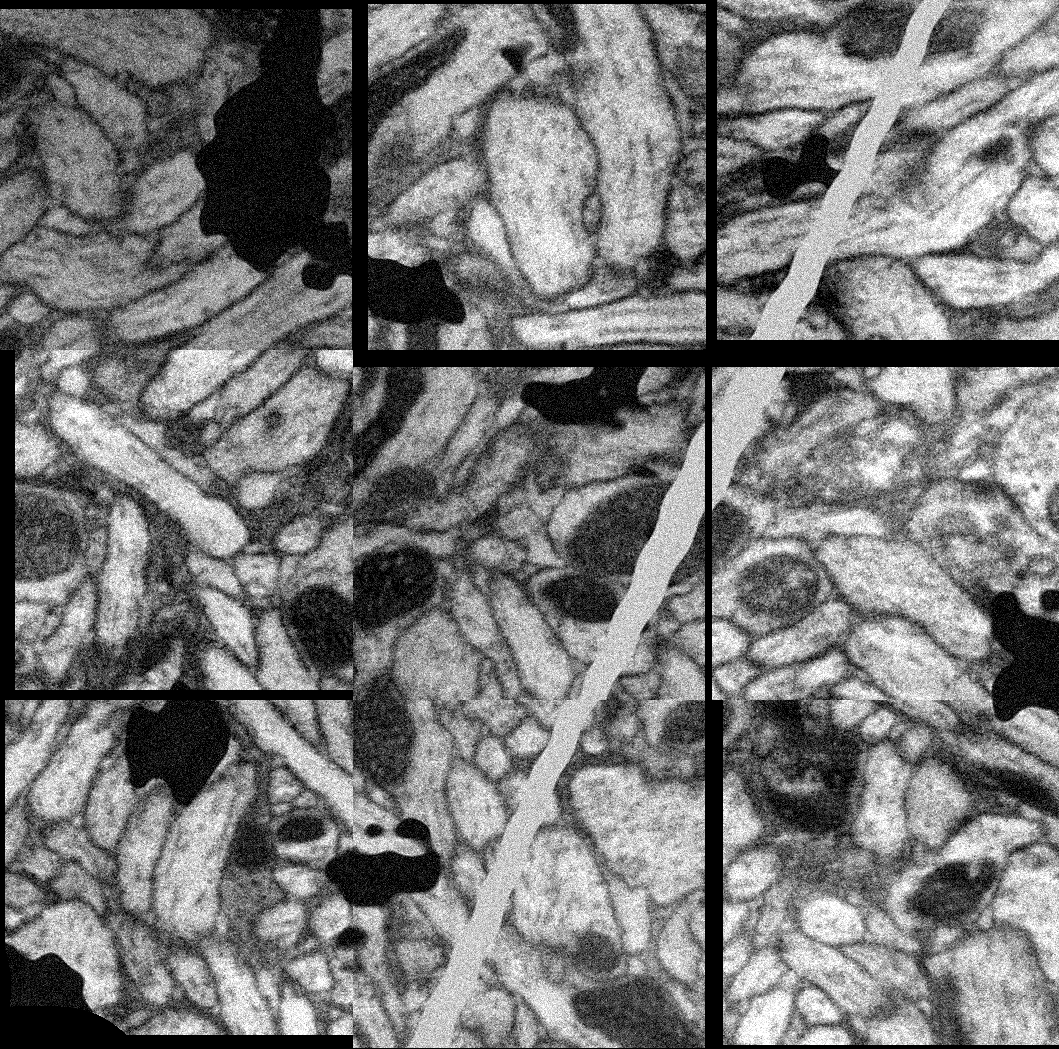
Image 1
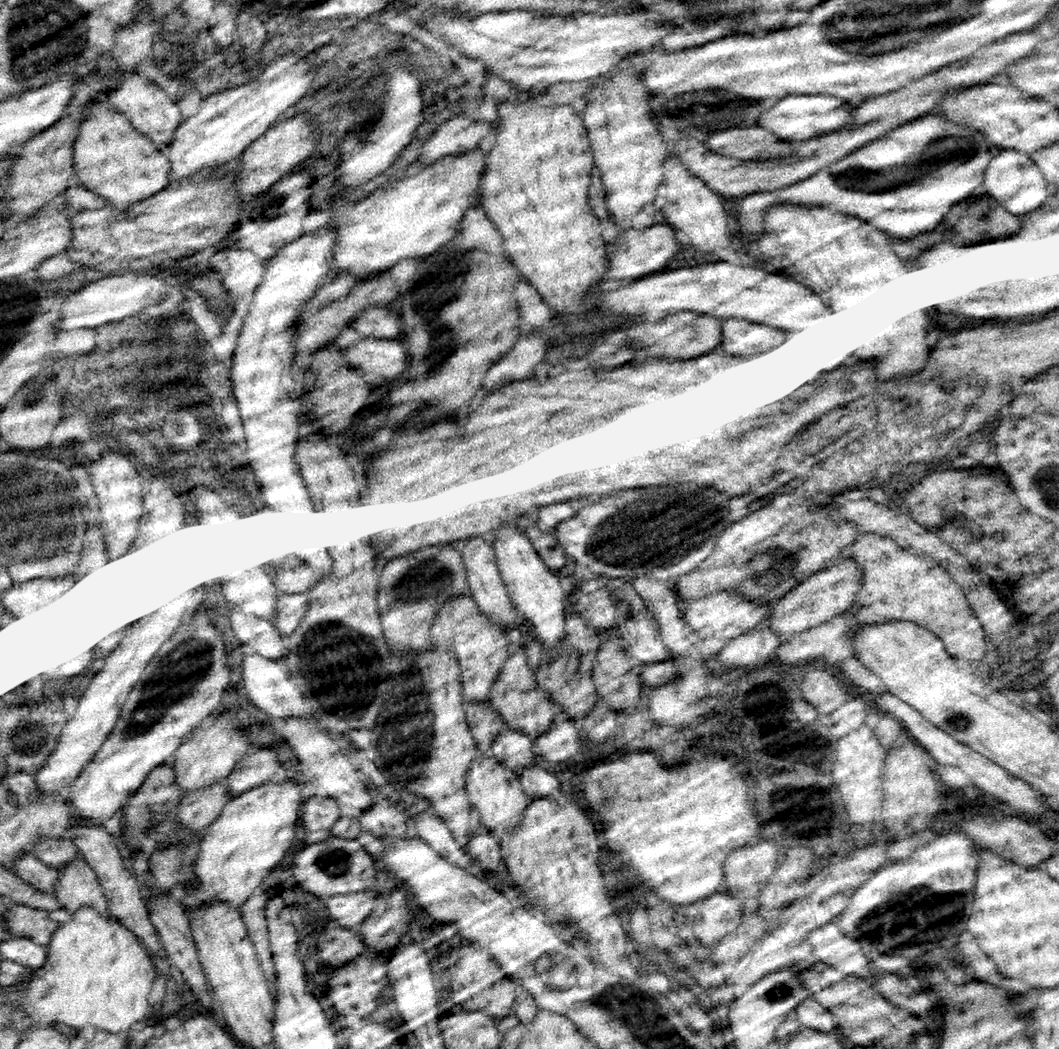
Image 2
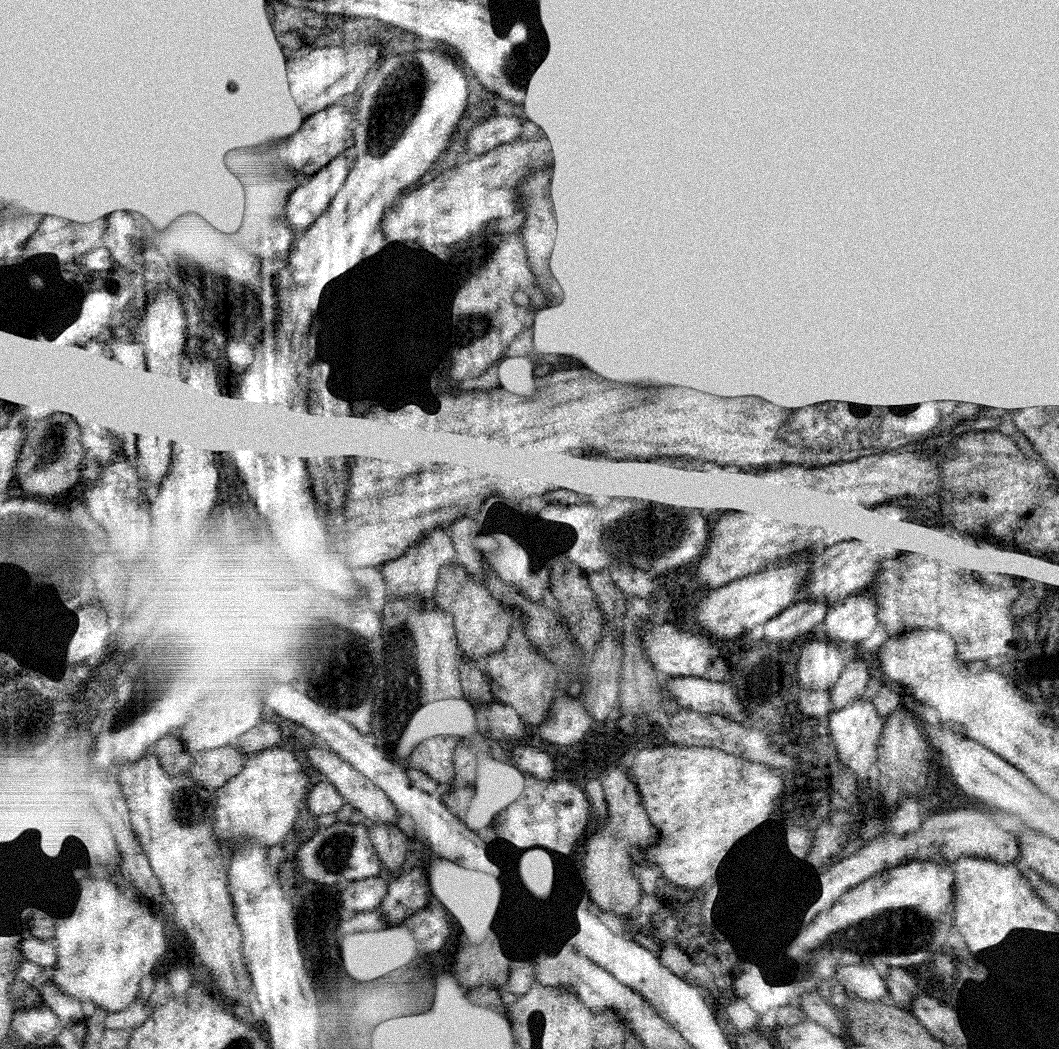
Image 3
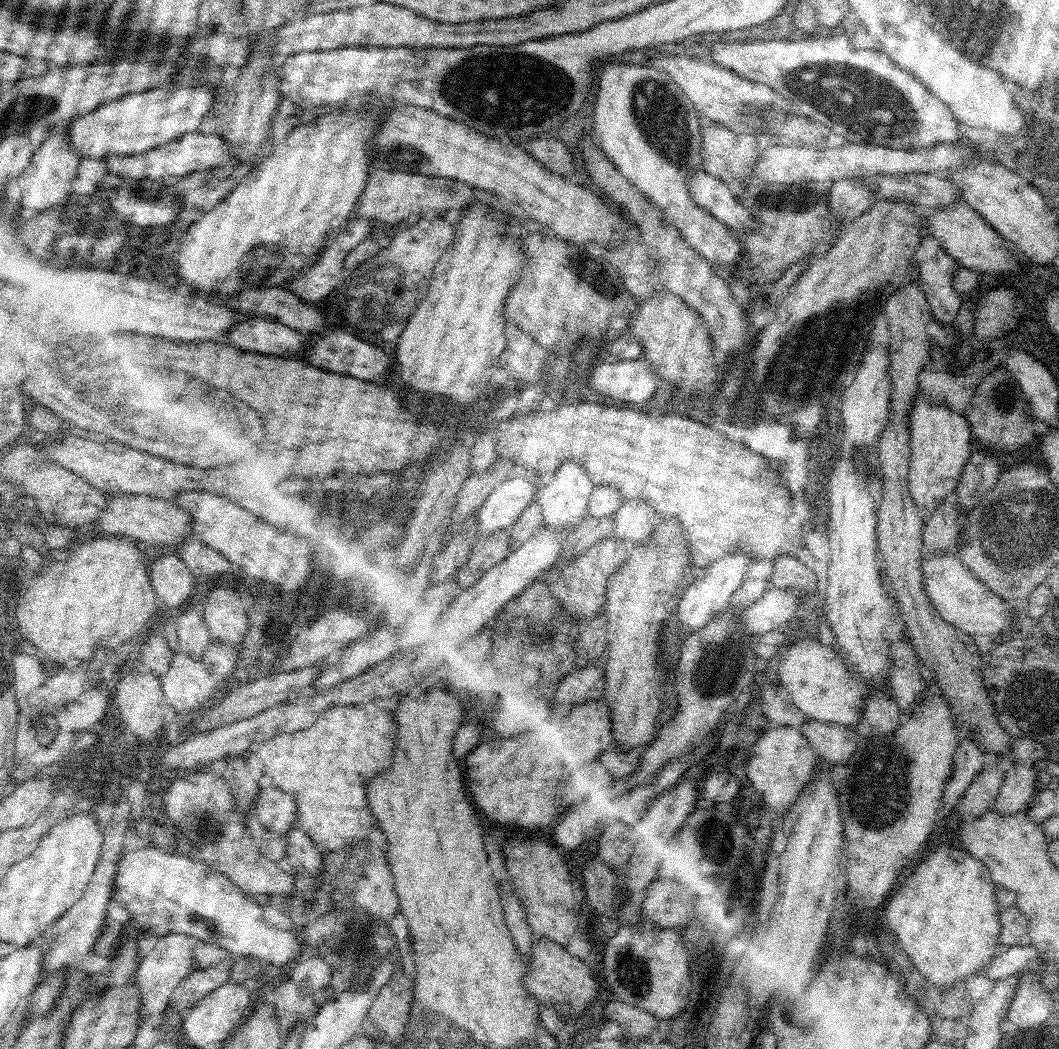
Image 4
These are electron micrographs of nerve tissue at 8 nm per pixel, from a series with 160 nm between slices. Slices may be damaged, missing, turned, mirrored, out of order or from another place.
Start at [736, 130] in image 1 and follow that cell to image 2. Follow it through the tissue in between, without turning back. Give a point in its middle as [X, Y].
[798, 119]

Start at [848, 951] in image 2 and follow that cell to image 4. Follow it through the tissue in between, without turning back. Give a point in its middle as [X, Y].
[168, 963]

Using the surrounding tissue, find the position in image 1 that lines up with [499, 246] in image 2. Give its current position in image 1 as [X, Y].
[504, 264]

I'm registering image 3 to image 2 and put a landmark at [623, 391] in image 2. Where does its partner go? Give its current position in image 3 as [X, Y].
[634, 399]

